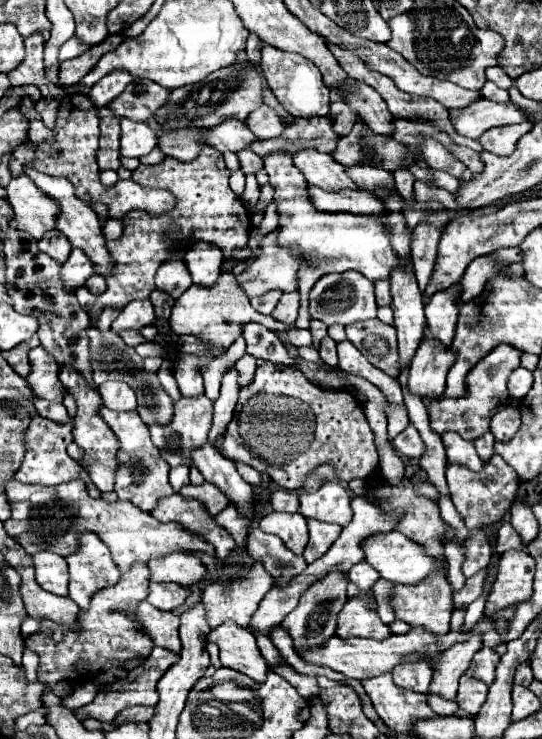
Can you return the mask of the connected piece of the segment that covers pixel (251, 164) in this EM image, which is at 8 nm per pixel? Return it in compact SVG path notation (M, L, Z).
M252 150L238 152L238 158L240 158L240 166L242 166L244 174L254 174L264 168L264 160L258 154L254 154Z

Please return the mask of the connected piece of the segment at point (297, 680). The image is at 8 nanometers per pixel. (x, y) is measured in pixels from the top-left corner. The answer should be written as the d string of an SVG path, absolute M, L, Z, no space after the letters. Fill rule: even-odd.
M278 664L272 670L276 674L280 674L282 678L286 678L298 690L298 694L302 694L302 698L310 700L310 698L318 696L318 682L316 682L314 676L302 676L292 666L288 666L288 664Z

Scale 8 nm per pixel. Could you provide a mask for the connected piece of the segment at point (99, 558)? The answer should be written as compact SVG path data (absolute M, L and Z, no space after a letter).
M82 534L76 554L66 558L70 568L70 598L82 608L90 608L90 598L102 588L114 586L120 572L110 558L110 550L96 534Z

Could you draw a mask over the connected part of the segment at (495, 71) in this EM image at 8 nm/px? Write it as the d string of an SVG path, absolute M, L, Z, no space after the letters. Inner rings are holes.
M492 66L492 68L488 68L486 70L486 78L490 80L490 82L494 82L498 88L502 88L502 90L508 90L514 82L512 82L512 78L500 68L500 66Z

